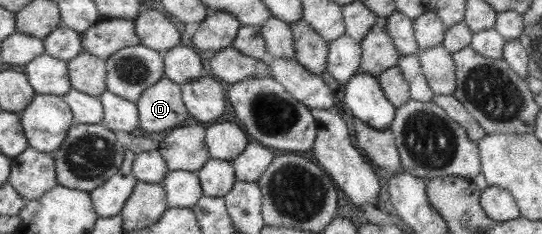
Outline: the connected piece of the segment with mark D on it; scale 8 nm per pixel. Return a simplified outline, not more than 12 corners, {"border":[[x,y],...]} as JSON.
{"border":[[166,76],[135,103],[140,127],[171,131],[189,118],[182,84]]}

